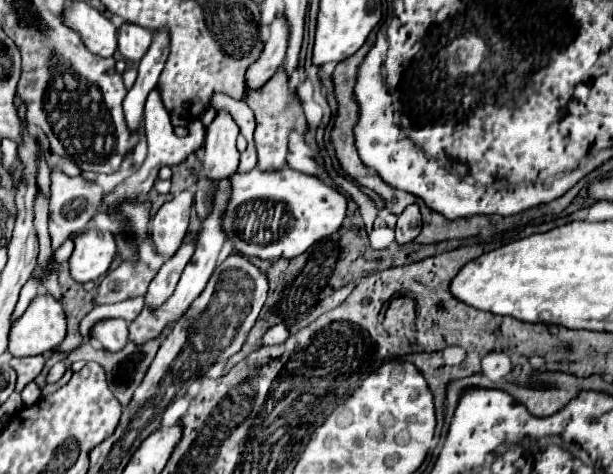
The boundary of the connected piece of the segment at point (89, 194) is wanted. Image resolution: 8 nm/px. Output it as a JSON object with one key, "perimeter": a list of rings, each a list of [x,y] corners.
{"perimeter":[[[51,168],[51,202],[49,202],[49,218],[57,224],[59,232],[63,232],[61,238],[73,236],[89,224],[89,220],[95,216],[99,204],[101,204],[103,192],[97,182],[85,180],[83,176],[67,176],[59,168]]]}

